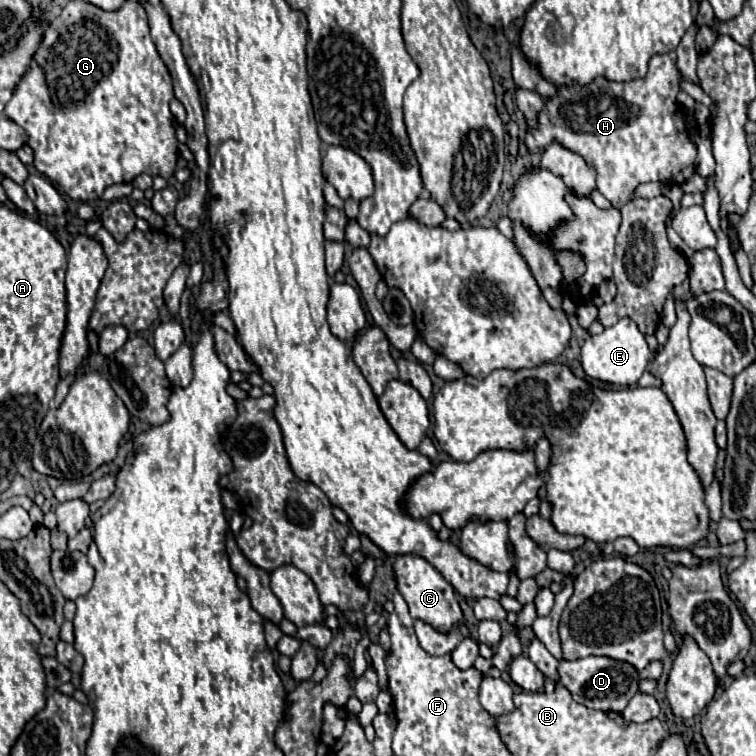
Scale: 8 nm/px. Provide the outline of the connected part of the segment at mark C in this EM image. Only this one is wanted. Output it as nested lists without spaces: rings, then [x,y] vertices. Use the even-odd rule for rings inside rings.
[[[411,553],[397,555],[393,559],[393,577],[397,583],[397,591],[403,595],[405,603],[409,605],[413,619],[421,619],[439,631],[451,631],[451,629],[459,627],[463,613],[461,613],[459,601],[455,597],[453,585],[447,583],[443,579],[443,575],[431,563],[427,563],[419,555],[411,555]]]

